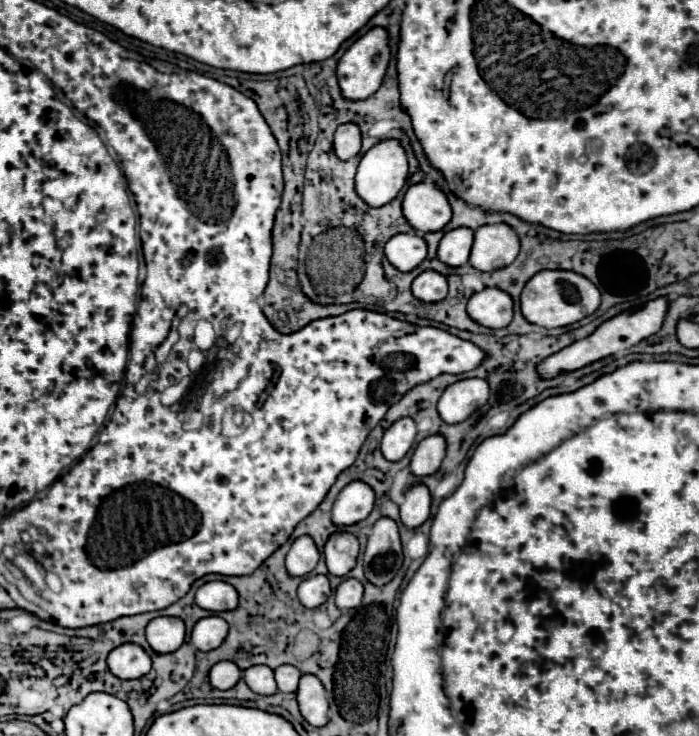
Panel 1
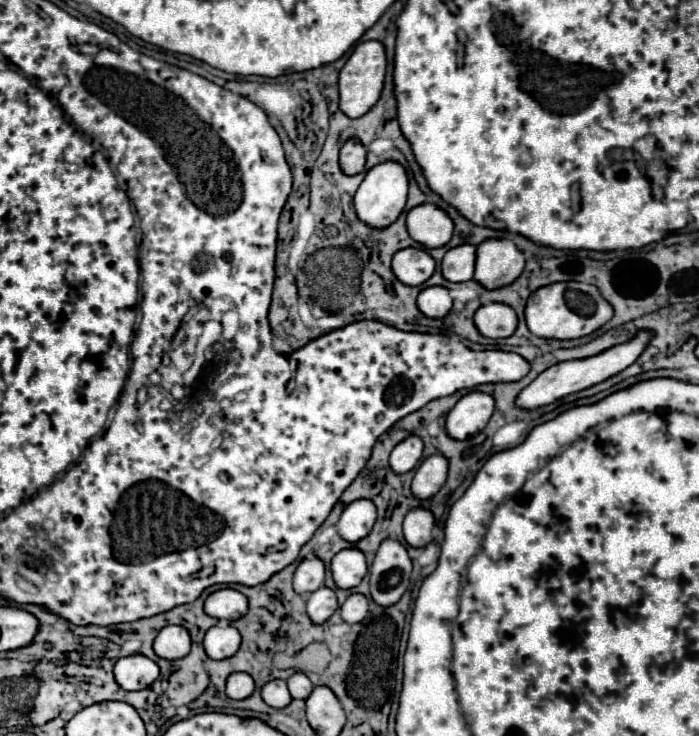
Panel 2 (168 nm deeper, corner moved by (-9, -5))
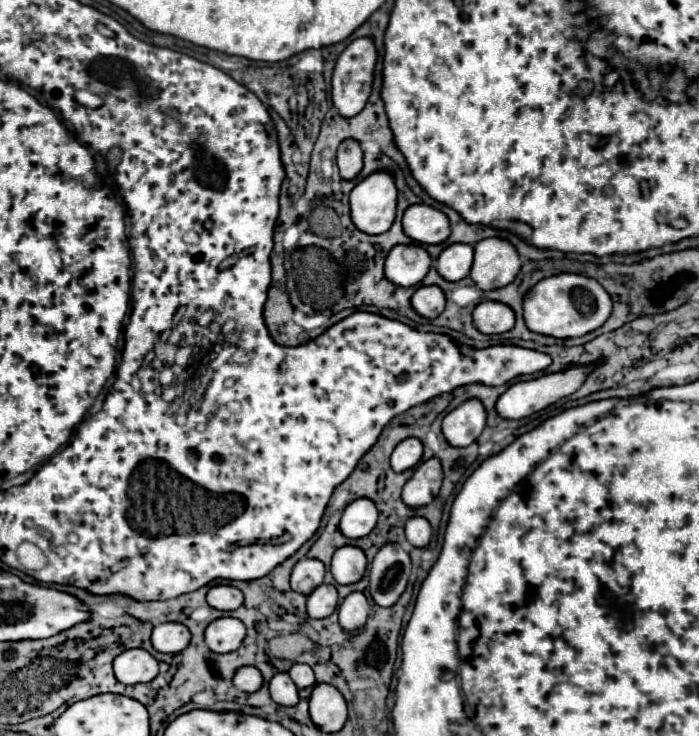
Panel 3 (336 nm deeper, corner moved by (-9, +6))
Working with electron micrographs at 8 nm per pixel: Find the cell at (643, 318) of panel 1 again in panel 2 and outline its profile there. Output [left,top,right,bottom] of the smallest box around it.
[515,331,653,411]

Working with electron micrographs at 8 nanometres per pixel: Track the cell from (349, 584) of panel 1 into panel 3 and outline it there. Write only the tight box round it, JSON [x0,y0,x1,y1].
[339,592,369,632]

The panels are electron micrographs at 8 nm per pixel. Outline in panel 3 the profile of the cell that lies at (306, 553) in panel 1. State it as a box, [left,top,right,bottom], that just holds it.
[291,558,325,594]

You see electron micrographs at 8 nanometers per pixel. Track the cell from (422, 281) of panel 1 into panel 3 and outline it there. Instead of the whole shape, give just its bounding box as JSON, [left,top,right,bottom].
[411,286,445,318]

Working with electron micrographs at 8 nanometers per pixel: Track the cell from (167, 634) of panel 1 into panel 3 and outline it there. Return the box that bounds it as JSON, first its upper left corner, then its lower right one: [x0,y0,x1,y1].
[151,622,191,654]

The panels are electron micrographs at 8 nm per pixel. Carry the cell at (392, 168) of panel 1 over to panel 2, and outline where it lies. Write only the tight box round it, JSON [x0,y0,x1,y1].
[355,161,407,229]

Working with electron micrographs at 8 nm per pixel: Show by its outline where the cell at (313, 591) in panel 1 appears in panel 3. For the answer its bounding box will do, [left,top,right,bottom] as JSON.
[307,584,337,618]

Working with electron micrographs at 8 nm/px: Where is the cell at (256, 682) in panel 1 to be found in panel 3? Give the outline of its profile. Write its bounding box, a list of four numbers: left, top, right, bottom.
[269,672,299,706]

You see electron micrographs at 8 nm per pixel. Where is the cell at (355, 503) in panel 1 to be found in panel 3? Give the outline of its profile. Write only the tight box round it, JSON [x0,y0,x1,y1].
[339,498,379,538]

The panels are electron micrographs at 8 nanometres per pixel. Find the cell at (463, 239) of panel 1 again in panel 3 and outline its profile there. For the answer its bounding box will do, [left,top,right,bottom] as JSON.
[437,244,473,282]

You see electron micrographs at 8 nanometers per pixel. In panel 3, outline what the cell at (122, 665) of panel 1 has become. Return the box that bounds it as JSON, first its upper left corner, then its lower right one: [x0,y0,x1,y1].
[113,648,159,684]

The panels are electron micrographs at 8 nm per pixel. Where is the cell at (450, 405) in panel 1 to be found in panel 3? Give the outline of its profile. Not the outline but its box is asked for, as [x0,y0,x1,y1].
[443,398,487,446]

